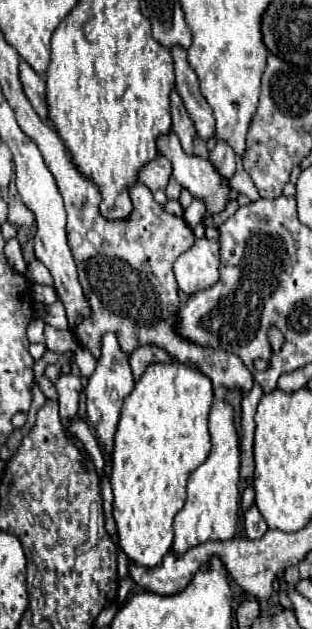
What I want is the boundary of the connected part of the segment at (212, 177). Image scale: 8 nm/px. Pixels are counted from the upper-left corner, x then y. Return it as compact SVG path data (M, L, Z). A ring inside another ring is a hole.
M174 132L158 138L158 148L162 156L172 162L174 178L196 198L206 202L210 214L224 210L228 202L228 184L224 178L218 178L218 172L210 166L206 158L194 158L184 154Z

